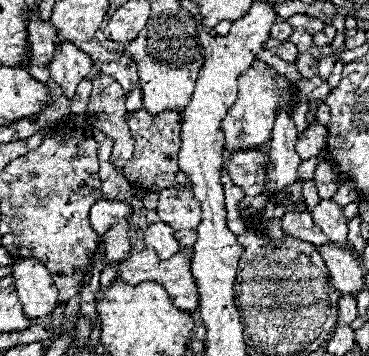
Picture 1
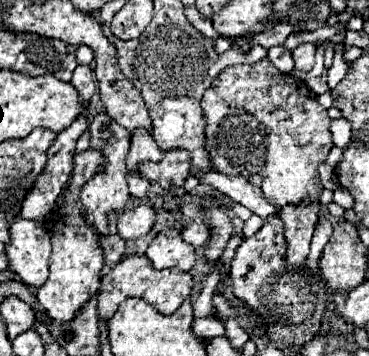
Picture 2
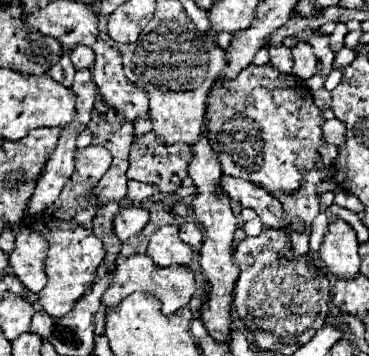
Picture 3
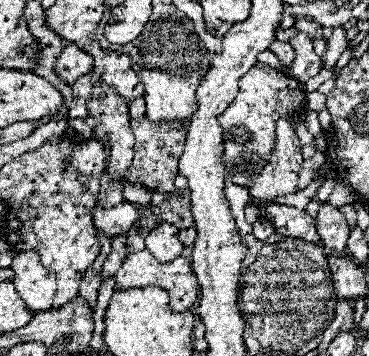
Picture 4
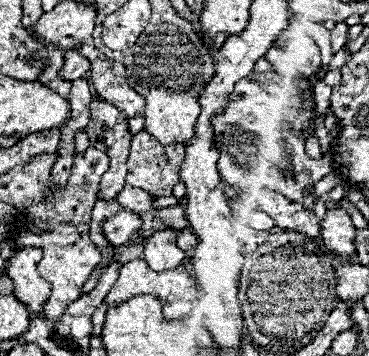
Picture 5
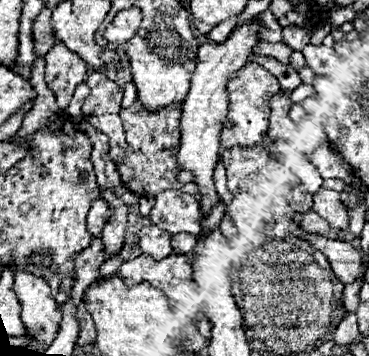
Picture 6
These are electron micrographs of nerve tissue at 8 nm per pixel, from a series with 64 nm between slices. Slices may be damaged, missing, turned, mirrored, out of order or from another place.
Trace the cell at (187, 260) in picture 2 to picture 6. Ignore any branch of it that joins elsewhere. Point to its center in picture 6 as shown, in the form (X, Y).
(153, 241)

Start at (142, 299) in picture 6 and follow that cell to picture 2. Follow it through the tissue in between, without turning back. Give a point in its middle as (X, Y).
(161, 355)

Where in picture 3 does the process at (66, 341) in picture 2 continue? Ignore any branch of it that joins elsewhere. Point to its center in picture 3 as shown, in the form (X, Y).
(73, 336)

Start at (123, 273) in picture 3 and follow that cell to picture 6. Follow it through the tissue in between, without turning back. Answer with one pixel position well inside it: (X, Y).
(173, 276)

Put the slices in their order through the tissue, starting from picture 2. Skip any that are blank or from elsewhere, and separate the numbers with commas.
2, 3, 5, 4, 1, 6

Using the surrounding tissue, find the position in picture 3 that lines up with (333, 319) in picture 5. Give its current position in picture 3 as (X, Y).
(330, 325)

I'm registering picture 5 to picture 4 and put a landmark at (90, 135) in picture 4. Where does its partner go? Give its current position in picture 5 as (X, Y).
(87, 141)

